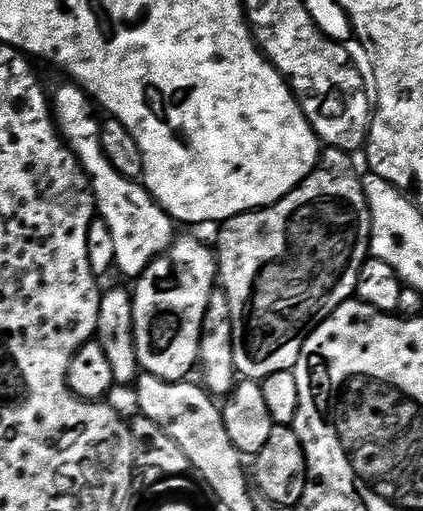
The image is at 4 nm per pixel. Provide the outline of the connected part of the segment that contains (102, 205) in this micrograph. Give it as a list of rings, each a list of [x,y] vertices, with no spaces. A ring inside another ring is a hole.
[[[72,88],[61,89],[57,94],[52,94],[51,108],[57,128],[81,162],[84,176],[91,182],[96,212],[100,220],[107,223],[111,239],[115,242],[116,268],[122,269],[130,279],[136,279],[156,257],[161,256],[173,244],[175,222],[164,209],[158,207],[144,184],[119,175],[115,167],[111,167],[105,152],[101,150],[101,121],[93,114],[94,102],[84,89]]]

